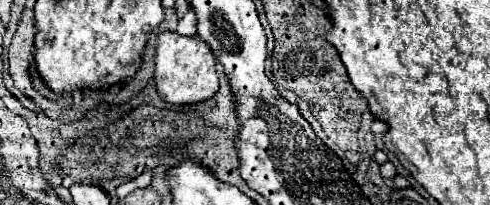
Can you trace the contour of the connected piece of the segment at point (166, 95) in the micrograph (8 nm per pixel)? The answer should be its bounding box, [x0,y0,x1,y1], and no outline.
[154,32,218,104]

